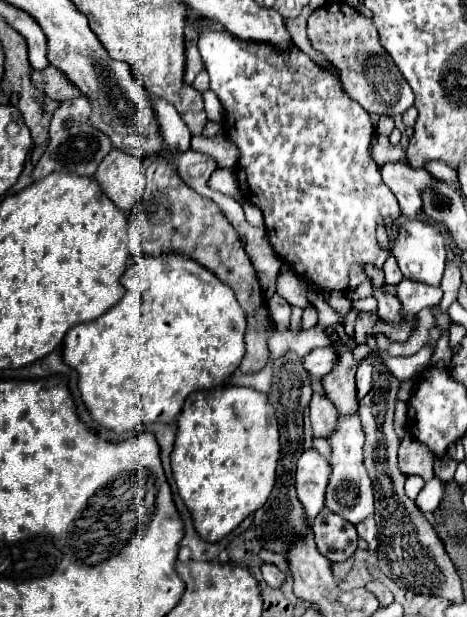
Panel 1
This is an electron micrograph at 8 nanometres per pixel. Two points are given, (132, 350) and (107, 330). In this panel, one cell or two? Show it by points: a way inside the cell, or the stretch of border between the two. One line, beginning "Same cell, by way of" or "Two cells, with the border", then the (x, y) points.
Same cell, by way of (126, 342)

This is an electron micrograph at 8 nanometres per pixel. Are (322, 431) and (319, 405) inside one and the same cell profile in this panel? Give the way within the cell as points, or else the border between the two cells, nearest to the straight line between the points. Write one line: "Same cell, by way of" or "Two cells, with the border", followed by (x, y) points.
Same cell, by way of (317, 418)

